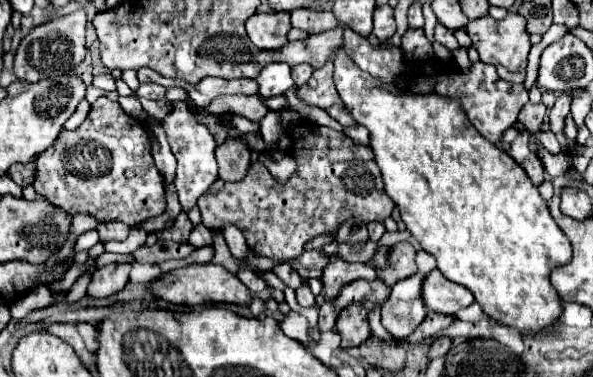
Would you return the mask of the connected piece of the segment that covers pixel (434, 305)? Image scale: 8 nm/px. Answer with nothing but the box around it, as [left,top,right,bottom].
[423,269,475,315]

